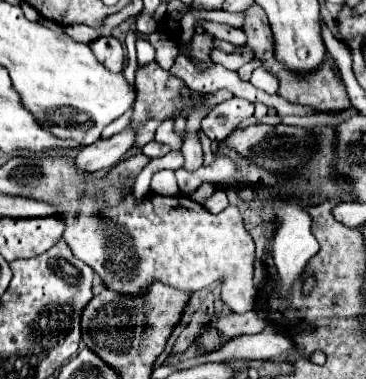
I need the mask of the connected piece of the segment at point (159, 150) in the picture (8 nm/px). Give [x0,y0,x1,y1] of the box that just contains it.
[141,142,169,158]

